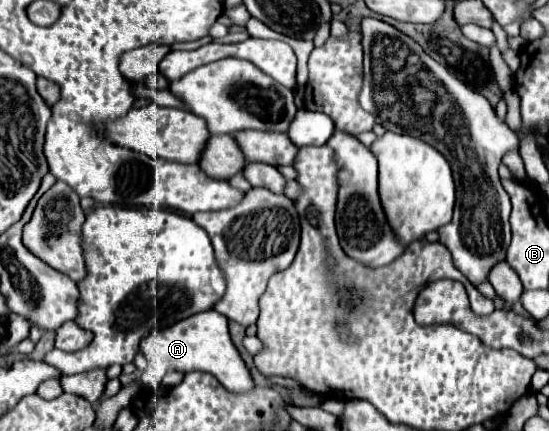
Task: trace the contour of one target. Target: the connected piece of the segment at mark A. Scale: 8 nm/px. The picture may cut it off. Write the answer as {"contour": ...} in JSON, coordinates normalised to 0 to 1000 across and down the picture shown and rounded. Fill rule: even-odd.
{"contour":[[[388,717],[370,722],[362,731],[348,731],[297,768],[279,768],[275,777],[268,777],[268,791],[257,796],[257,814],[264,819],[264,828],[271,838],[297,852],[297,856],[290,856],[293,865],[373,861],[373,865],[384,865],[388,875],[395,875],[395,884],[421,912],[450,912],[450,907],[464,903],[461,870],[457,870],[454,852],[446,847],[439,819],[432,814],[432,805],[421,791],[413,735],[399,731]]]}

